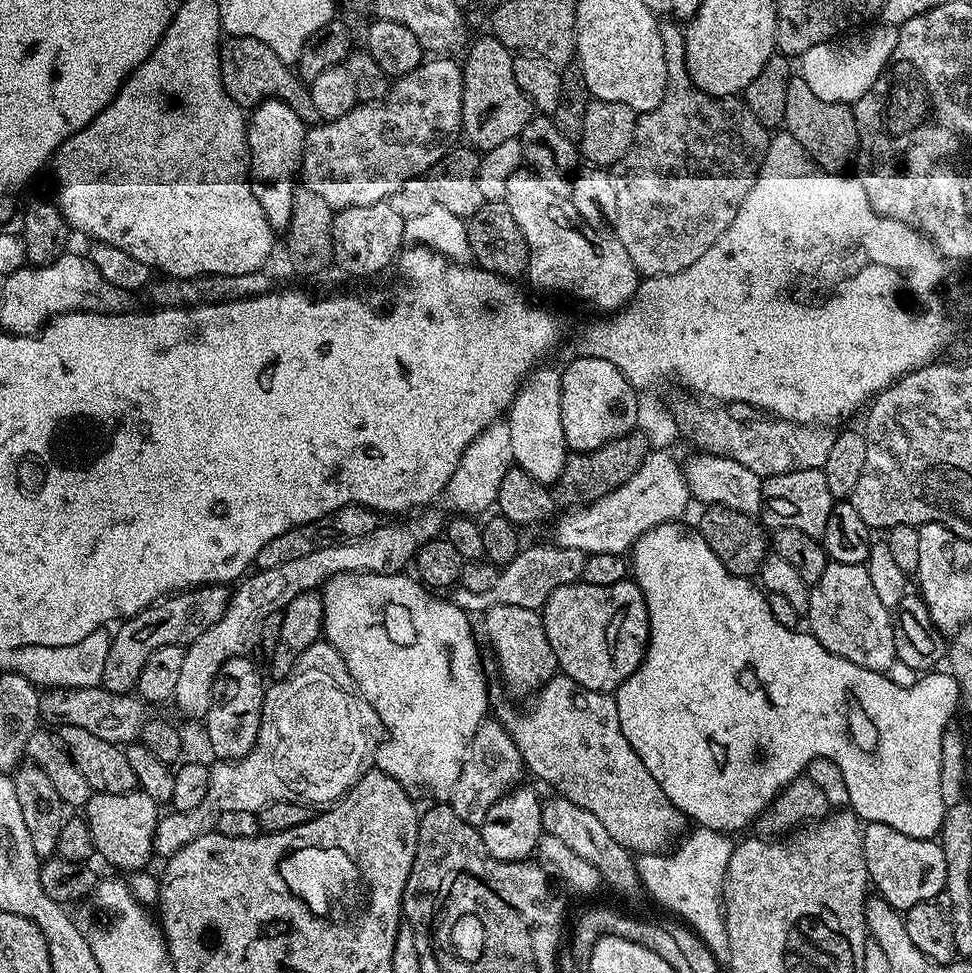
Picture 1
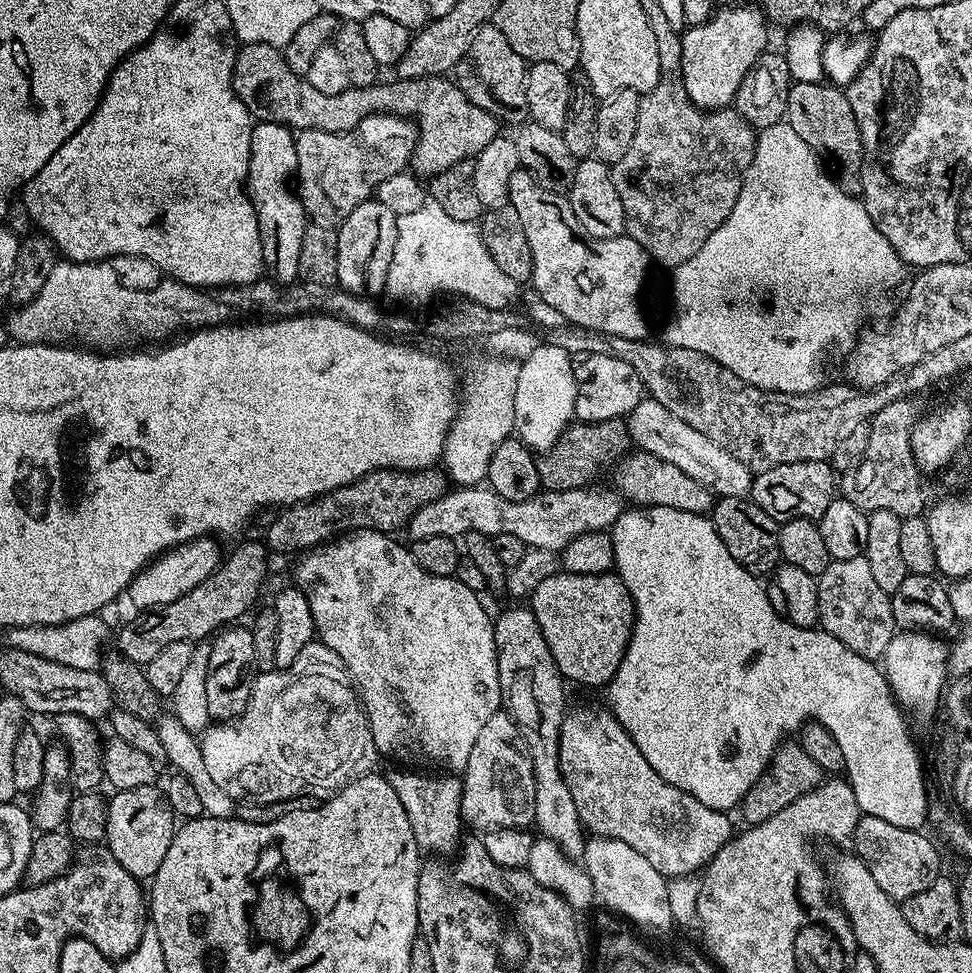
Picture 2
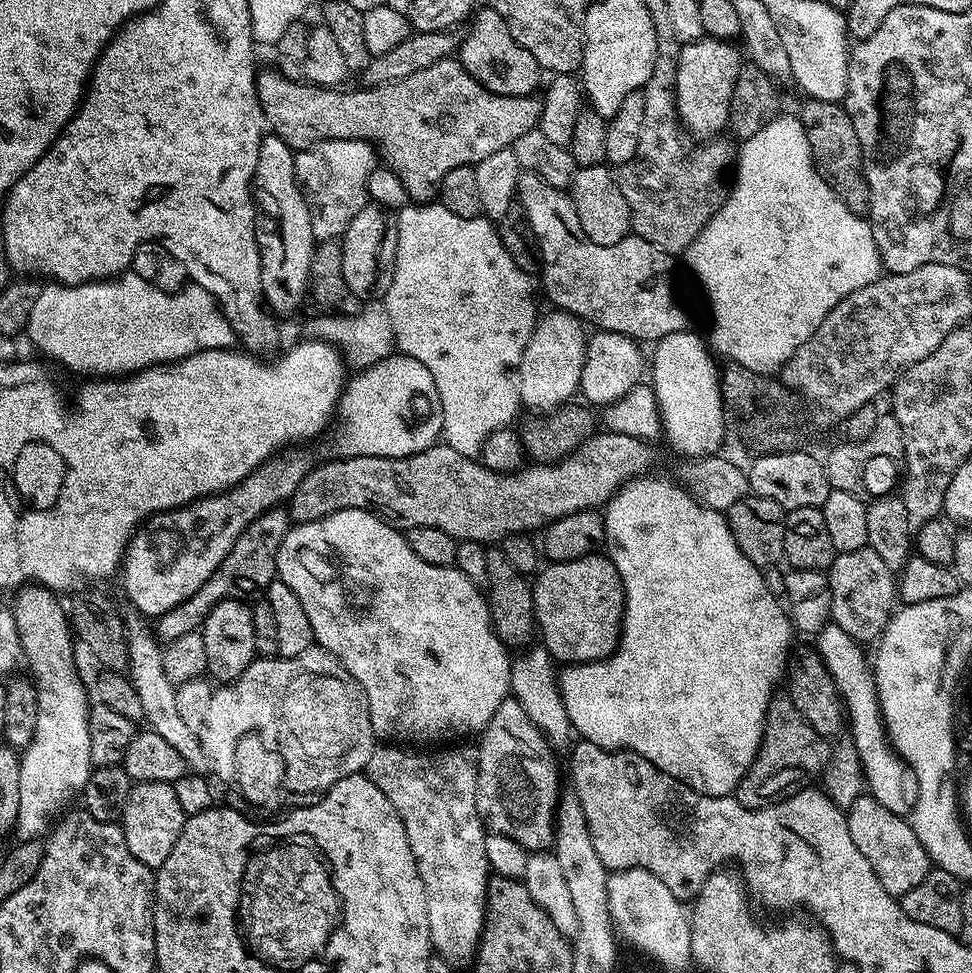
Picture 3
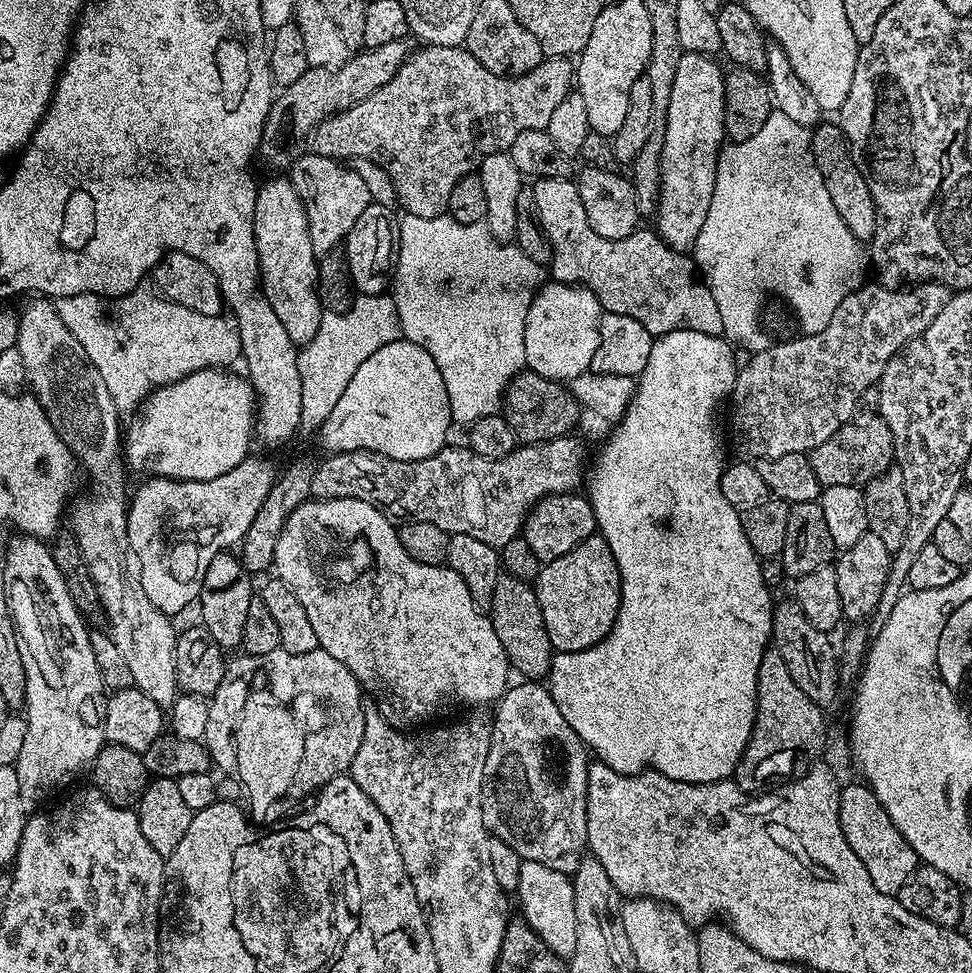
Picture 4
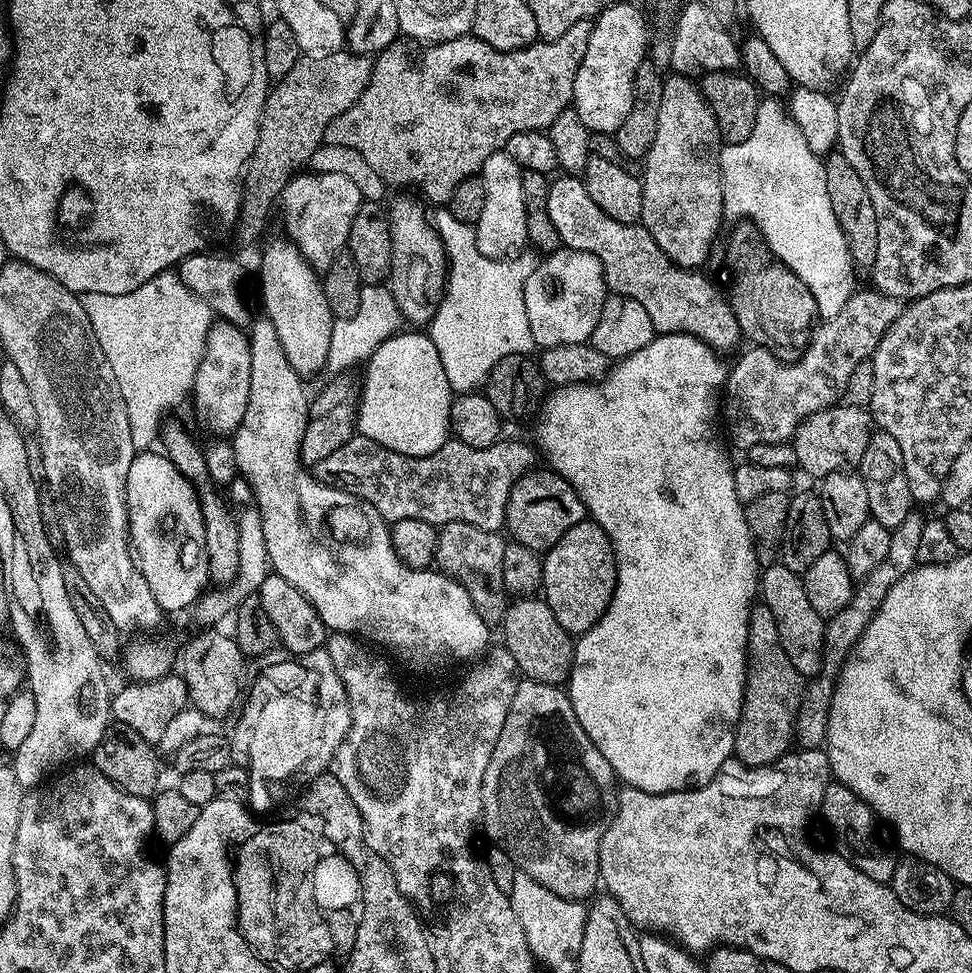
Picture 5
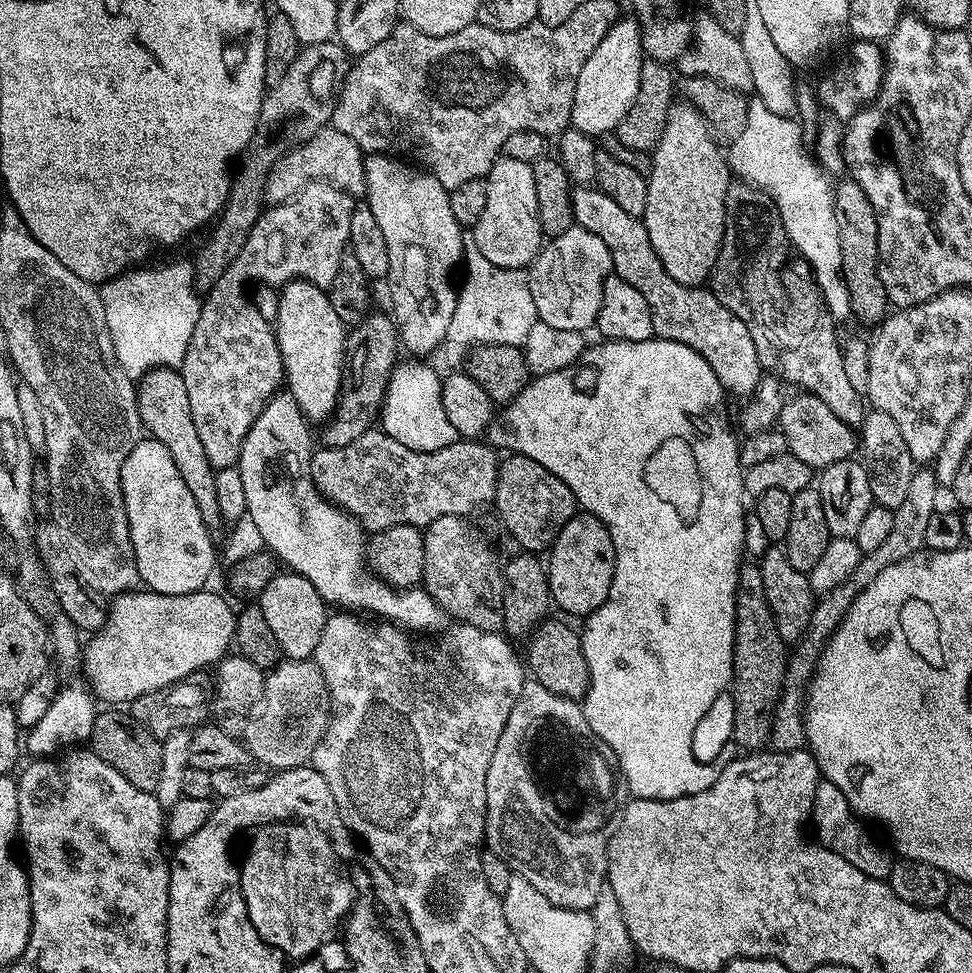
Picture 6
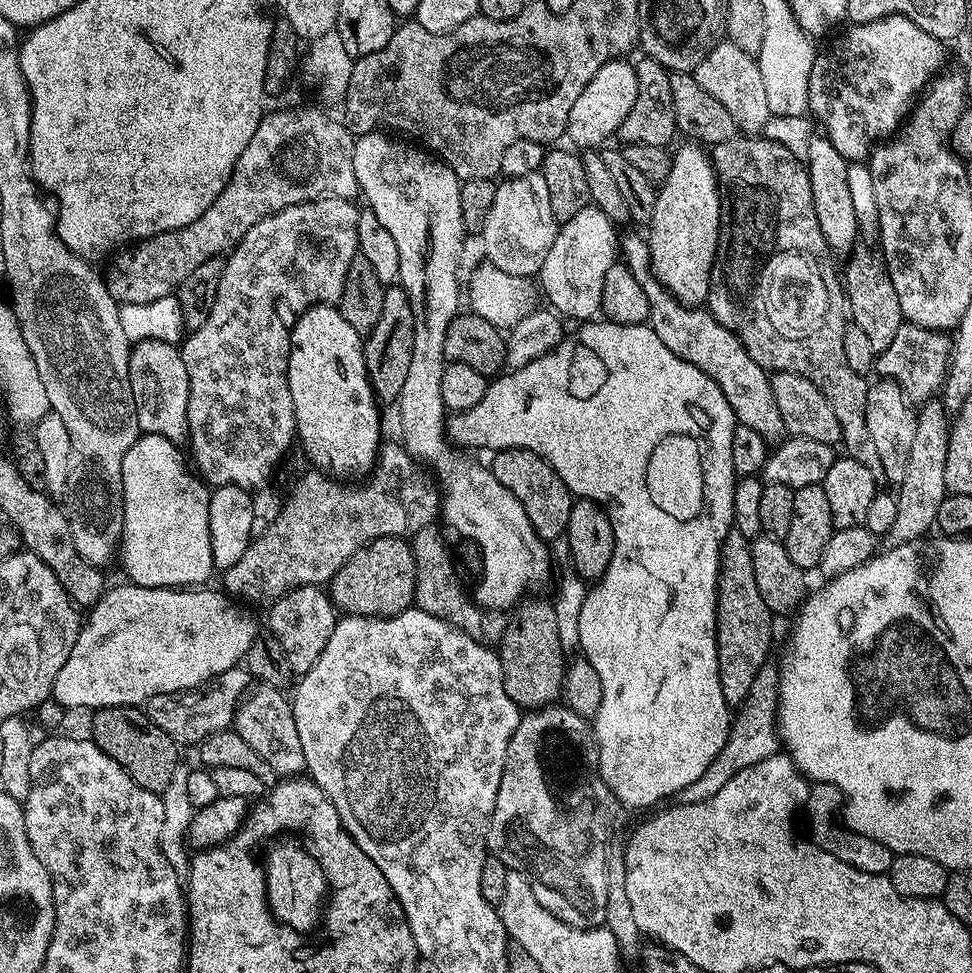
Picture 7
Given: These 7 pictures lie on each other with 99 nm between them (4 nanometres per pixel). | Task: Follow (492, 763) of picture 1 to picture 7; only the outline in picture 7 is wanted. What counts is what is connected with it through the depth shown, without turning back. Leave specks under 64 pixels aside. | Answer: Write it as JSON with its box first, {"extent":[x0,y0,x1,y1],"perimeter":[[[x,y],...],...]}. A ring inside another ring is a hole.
{"extent":[488,706,618,928],"perimeter":[[[549,706],[529,711],[521,715],[518,730],[514,730],[510,746],[506,750],[506,762],[494,802],[494,814],[488,823],[488,851],[491,855],[500,857],[509,870],[520,872],[527,878],[530,890],[534,890],[534,898],[538,898],[538,902],[542,902],[542,906],[546,906],[550,914],[575,928],[599,928],[606,918],[606,856],[610,845],[608,823],[611,822],[616,808],[618,809],[616,795],[608,789],[600,776],[600,749],[596,747],[596,737],[589,721],[563,706]]]}

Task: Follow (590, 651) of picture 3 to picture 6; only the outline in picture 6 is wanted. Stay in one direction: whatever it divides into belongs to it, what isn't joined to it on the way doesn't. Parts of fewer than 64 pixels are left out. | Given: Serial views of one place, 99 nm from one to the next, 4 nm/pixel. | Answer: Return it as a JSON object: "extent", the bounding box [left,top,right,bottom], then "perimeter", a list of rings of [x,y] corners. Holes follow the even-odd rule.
{"extent":[546,510,616,618],"perimeter":[[[580,510],[562,526],[562,534],[552,543],[546,553],[548,585],[552,603],[561,608],[569,617],[583,618],[589,616],[610,594],[614,582],[616,555],[610,530],[594,514]]]}

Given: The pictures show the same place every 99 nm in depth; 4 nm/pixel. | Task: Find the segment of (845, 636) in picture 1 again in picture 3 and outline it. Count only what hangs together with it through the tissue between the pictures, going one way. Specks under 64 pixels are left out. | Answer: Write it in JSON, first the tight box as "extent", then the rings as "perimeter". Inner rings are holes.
{"extent":[826,546,898,642],"perimeter":[[[865,546],[837,554],[826,575],[830,586],[831,623],[842,626],[857,642],[879,641],[898,604],[898,580],[886,562]]]}

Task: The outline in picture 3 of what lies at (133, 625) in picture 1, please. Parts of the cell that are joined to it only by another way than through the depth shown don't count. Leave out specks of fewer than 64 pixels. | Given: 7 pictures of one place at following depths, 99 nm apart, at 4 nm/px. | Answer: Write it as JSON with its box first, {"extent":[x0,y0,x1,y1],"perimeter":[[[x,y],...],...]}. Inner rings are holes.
{"extent":[154,506,293,645],"perimeter":[[[284,506],[271,508],[258,518],[254,518],[254,522],[250,522],[248,529],[238,534],[238,542],[230,546],[218,570],[214,570],[214,574],[210,574],[210,578],[202,582],[199,590],[190,598],[186,598],[186,602],[174,606],[174,610],[155,617],[154,635],[156,639],[167,645],[174,642],[174,638],[182,638],[182,634],[197,631],[203,625],[206,614],[210,614],[210,610],[214,610],[218,602],[267,593],[270,582],[277,579],[276,559],[278,550],[282,546],[282,538],[286,538],[288,529],[293,523],[289,509]]]}

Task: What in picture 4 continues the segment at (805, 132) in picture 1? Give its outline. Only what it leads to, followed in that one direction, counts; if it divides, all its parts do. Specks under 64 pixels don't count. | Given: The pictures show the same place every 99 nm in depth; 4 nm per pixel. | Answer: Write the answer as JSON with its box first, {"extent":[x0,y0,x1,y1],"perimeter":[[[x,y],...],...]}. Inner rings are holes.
{"extent":[811,122,876,242],"perimeter":[[[820,122],[811,129],[812,157],[818,166],[818,174],[822,174],[822,182],[826,182],[826,190],[830,190],[830,202],[834,202],[834,210],[846,222],[850,234],[854,234],[861,242],[871,241],[876,229],[876,207],[874,198],[870,198],[870,186],[866,186],[866,178],[858,170],[848,145],[846,134],[839,123],[825,124]]]}

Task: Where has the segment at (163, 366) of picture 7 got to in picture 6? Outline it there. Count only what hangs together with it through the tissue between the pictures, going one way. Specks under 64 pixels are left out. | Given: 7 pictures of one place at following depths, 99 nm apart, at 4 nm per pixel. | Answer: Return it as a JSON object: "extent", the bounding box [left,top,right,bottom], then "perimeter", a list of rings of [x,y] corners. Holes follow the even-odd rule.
{"extent":[136,368,222,530],"perimeter":[[[152,368],[145,372],[138,380],[136,405],[140,411],[143,431],[151,439],[162,442],[162,446],[166,446],[166,450],[170,450],[170,458],[174,458],[174,466],[178,466],[178,474],[182,474],[182,482],[186,482],[186,486],[190,486],[190,494],[194,494],[194,502],[198,502],[202,522],[210,530],[216,530],[220,524],[220,508],[222,508],[222,501],[216,493],[217,469],[213,468],[212,463],[206,458],[206,449],[203,448],[202,441],[198,438],[194,418],[190,418],[190,398],[186,398],[186,382],[183,375],[175,368]]]}

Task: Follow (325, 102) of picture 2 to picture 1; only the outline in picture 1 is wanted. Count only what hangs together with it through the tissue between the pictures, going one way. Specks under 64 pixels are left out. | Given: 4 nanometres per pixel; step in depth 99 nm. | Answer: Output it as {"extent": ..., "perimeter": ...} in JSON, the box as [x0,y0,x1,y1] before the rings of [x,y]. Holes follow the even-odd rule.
{"extent":[220,36,317,122],"perimeter":[[[228,36],[220,46],[220,73],[222,74],[222,86],[226,90],[226,94],[230,94],[230,98],[235,104],[240,105],[245,110],[251,110],[256,105],[261,104],[264,100],[277,99],[286,102],[286,106],[290,106],[305,122],[312,122],[317,119],[316,108],[312,105],[312,94],[309,85],[301,80],[299,75],[289,65],[282,62],[282,58],[278,58],[278,54],[274,54],[274,50],[270,50],[270,46],[266,46],[266,42],[258,42],[258,38],[246,38],[245,36]]]}

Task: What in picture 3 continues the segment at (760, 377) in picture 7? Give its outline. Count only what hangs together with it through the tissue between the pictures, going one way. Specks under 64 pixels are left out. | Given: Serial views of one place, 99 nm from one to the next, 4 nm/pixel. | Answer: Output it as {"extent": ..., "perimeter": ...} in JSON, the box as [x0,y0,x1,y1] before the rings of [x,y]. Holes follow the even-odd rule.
{"extent":[516,171,689,342],"perimeter":[[[521,171],[518,182],[516,183],[516,195],[518,197],[519,207],[524,213],[524,217],[530,222],[530,226],[534,230],[536,235],[536,241],[540,247],[540,267],[539,271],[544,272],[544,288],[542,284],[542,292],[549,296],[553,300],[555,307],[564,312],[571,313],[572,316],[580,317],[581,321],[587,322],[589,325],[595,326],[597,329],[606,332],[618,332],[623,336],[629,336],[631,340],[637,342],[655,342],[666,338],[670,334],[678,334],[685,331],[689,327],[688,324],[688,312],[682,305],[676,301],[676,292],[672,289],[672,260],[673,257],[669,253],[663,252],[658,246],[654,246],[654,242],[646,242],[646,238],[637,236],[635,234],[629,234],[626,238],[622,238],[622,242],[614,242],[614,246],[598,246],[594,242],[590,242],[585,236],[582,226],[578,222],[578,214],[574,210],[574,202],[571,195],[563,188],[555,188],[550,186],[546,182],[542,182],[542,178],[538,178],[534,174],[530,174],[526,171]]]}

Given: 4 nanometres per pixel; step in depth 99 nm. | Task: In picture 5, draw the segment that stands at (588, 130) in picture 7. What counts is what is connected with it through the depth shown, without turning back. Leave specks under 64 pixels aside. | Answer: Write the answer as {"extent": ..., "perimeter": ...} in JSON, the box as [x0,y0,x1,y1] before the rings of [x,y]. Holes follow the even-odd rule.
{"extent":[571,2,650,134],"perimeter":[[[613,2],[595,17],[590,42],[586,42],[586,58],[582,58],[574,78],[571,103],[589,132],[614,134],[622,126],[634,102],[634,74],[638,74],[638,66],[646,59],[649,48],[650,24],[648,28],[634,5]]]}

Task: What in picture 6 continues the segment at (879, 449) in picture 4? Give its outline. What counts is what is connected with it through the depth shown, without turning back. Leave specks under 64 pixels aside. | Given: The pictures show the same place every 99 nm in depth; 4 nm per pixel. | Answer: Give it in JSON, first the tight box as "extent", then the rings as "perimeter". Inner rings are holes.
{"extent":[778,394,858,470],"perimeter":[[[796,394],[793,398],[785,399],[780,418],[778,431],[784,435],[788,443],[788,451],[793,456],[802,458],[814,470],[822,470],[834,462],[853,459],[858,452],[858,436],[853,425],[842,422],[822,398],[811,394]]]}

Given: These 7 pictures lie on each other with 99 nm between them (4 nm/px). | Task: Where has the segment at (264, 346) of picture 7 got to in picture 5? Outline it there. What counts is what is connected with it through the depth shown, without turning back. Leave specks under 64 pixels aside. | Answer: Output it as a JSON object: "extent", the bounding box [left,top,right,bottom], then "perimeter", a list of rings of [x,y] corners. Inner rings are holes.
{"extent":[190,170,362,437],"perimeter":[[[304,170],[293,176],[292,181],[284,187],[279,203],[282,208],[284,204],[287,239],[296,245],[308,260],[308,265],[322,274],[339,252],[345,251],[350,226],[354,222],[354,214],[358,214],[362,197],[358,186],[343,174]],[[213,323],[190,396],[196,399],[196,408],[208,419],[209,426],[220,435],[217,437],[231,437],[242,422],[242,414],[246,414],[246,402],[250,402],[250,346],[243,327]]]}

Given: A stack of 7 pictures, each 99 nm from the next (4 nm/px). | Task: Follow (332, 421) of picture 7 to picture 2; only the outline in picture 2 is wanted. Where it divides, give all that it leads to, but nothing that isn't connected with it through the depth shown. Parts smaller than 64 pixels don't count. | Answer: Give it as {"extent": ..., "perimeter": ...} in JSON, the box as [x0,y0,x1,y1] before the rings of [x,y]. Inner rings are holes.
{"extent":[246,120,310,286],"perimeter":[[[265,120],[257,123],[252,130],[252,137],[250,138],[250,166],[248,167],[248,179],[246,181],[246,191],[248,199],[251,200],[256,217],[258,218],[258,234],[262,238],[262,258],[264,259],[264,267],[267,275],[275,280],[277,284],[283,286],[293,283],[299,277],[300,271],[298,270],[298,258],[302,254],[302,238],[304,231],[307,230],[310,220],[304,211],[303,204],[300,203],[299,195],[294,191],[294,177],[296,175],[296,167],[298,166],[298,150],[296,149],[296,138],[293,129],[288,128],[284,124],[279,124],[277,120]]]}

